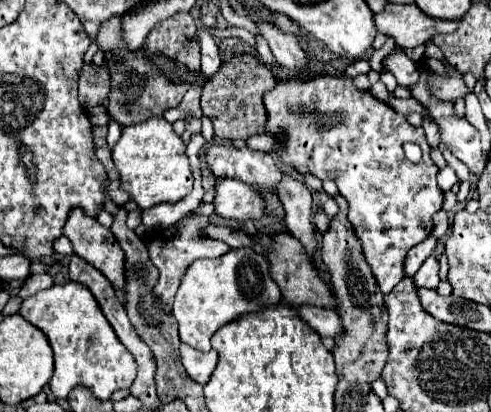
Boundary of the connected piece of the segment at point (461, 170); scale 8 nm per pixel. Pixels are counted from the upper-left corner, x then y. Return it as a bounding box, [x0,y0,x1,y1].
[444,149,470,181]

